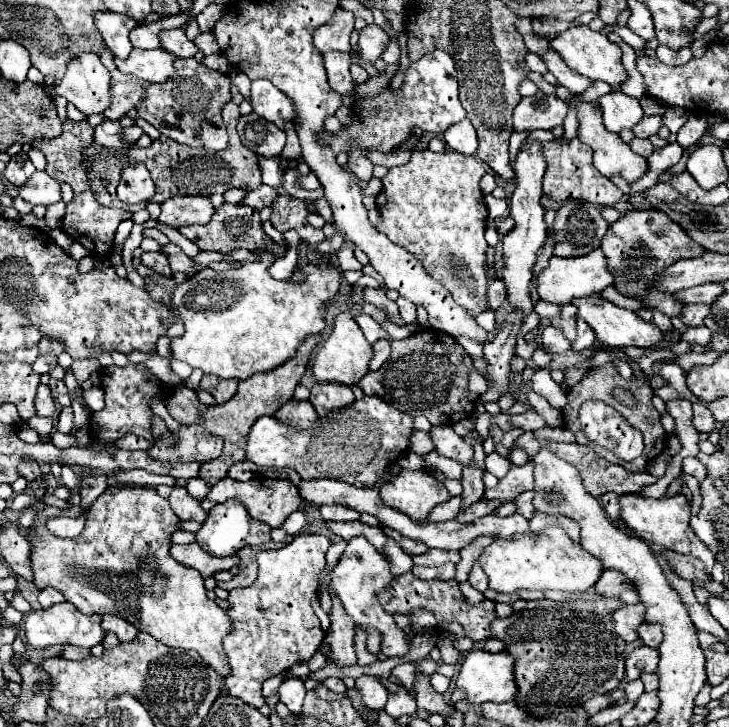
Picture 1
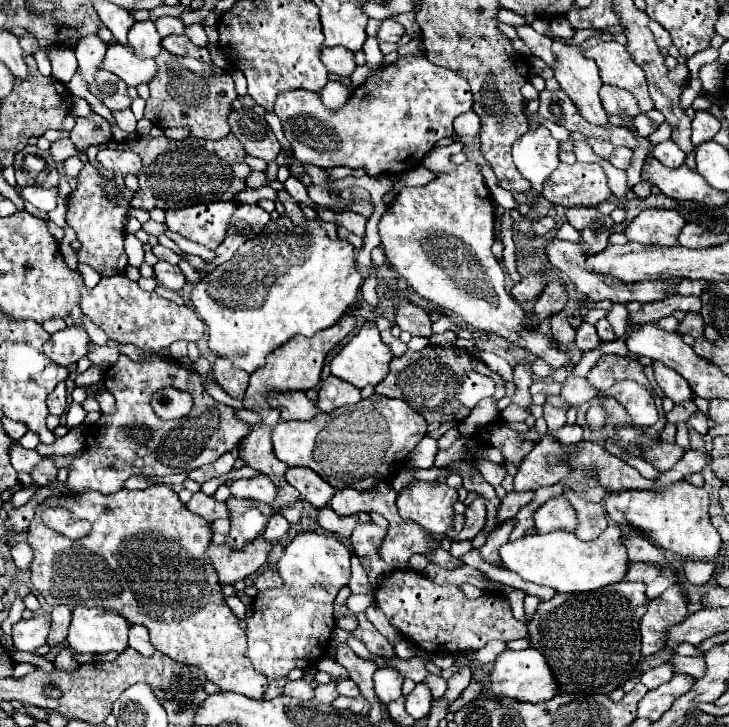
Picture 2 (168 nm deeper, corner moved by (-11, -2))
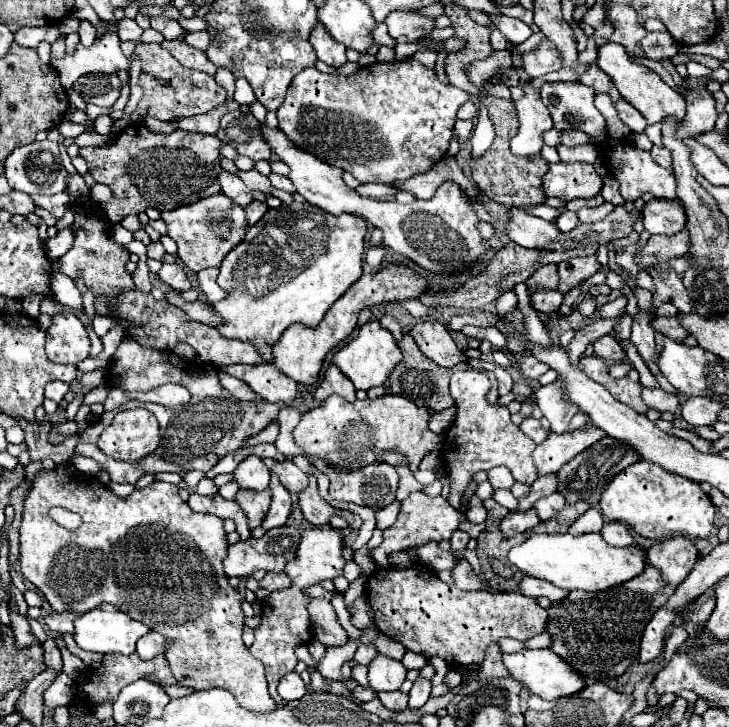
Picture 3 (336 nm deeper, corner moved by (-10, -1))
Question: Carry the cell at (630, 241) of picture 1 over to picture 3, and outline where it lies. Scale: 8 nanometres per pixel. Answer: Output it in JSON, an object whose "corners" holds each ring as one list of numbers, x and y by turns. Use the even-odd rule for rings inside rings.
{"corners":[[652,200,642,210,644,230,650,234,678,234,686,226,684,206,676,200]]}

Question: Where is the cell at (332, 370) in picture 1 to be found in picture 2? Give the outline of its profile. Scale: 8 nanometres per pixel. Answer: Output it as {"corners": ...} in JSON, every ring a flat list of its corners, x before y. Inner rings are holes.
{"corners":[[367,321,359,333,331,359,331,373,351,385,355,385,357,389,363,389,365,385,377,385,381,383,387,373,389,373,389,363,393,359,393,351,389,345,385,345,379,337,379,329,373,321]]}

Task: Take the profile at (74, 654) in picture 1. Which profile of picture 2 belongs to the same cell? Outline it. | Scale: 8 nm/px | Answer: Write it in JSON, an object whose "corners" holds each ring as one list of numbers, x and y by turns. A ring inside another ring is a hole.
{"corners":[[63,647,63,651,57,655,53,667,57,667,59,671,75,671,79,665,73,661,73,655,71,655,71,649,69,647]]}

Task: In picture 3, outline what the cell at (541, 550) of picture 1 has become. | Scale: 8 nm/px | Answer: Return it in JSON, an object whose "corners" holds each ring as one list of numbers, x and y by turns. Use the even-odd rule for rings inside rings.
{"corners":[[598,532,590,534,534,534,520,546,514,546,508,552,508,560,518,566,526,576,542,578,558,588,564,590,586,590,586,592,600,592,622,584,646,568,644,562,646,550,640,546,628,548,614,548,600,538]]}

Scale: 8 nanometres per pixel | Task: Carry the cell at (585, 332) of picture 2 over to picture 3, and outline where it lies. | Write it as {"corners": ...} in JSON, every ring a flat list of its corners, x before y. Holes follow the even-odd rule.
{"corners":[[608,334,606,336,600,336,598,340,594,340,592,346,594,346,594,354,598,358,604,358,606,362,616,362,616,360,628,362,624,348,612,336,608,336]]}

